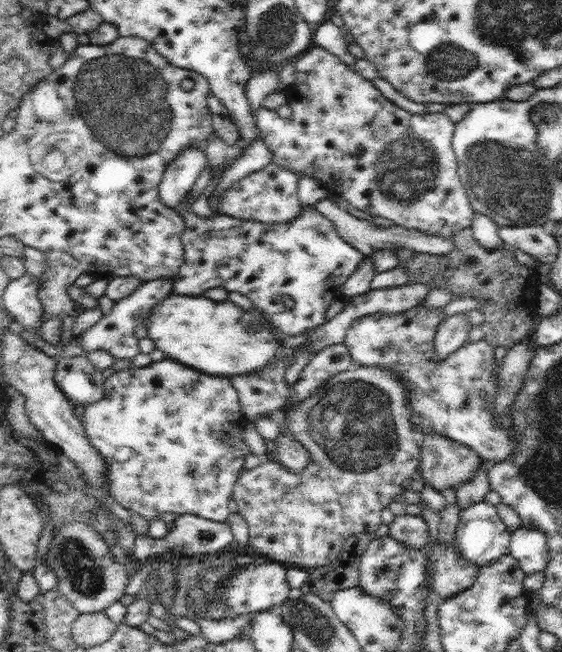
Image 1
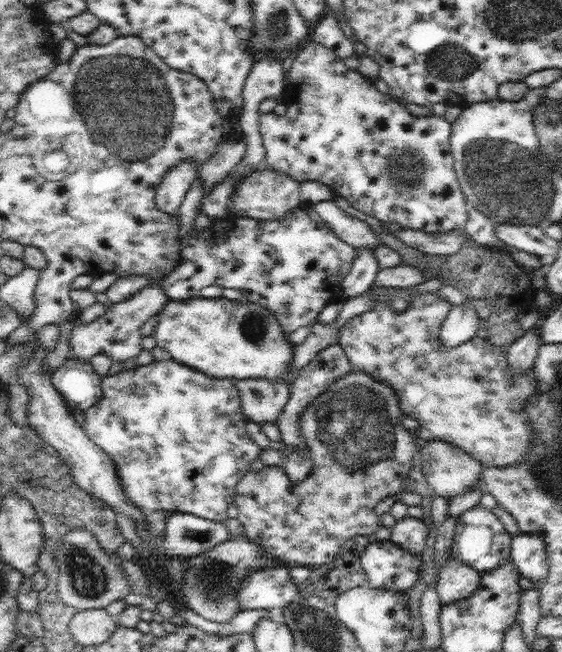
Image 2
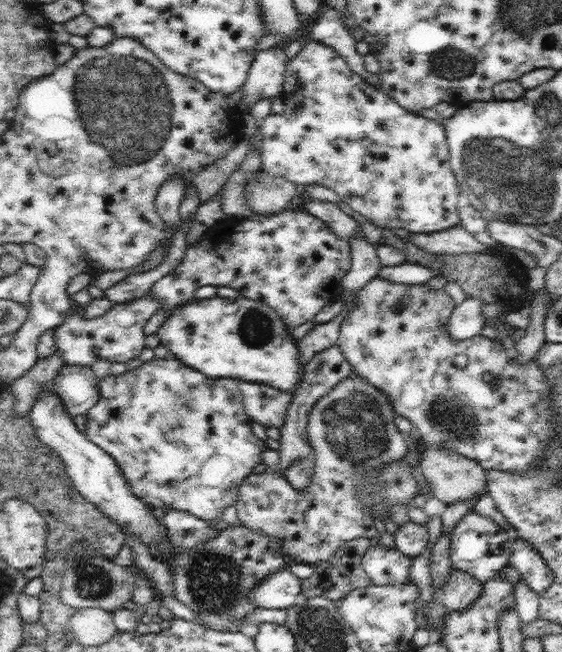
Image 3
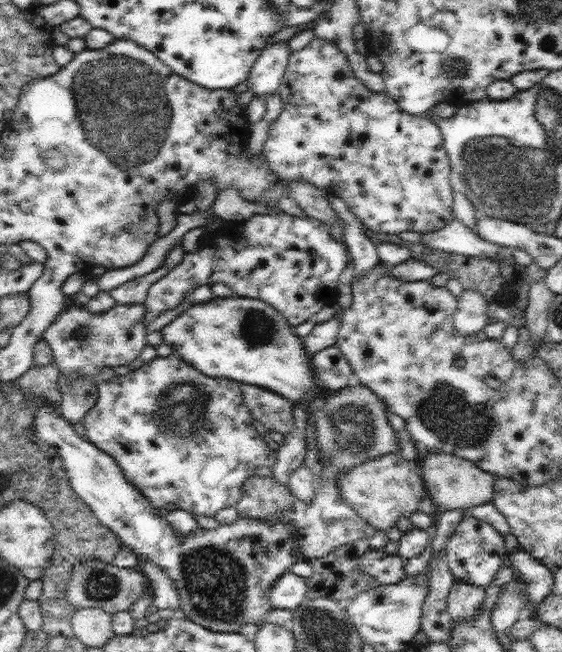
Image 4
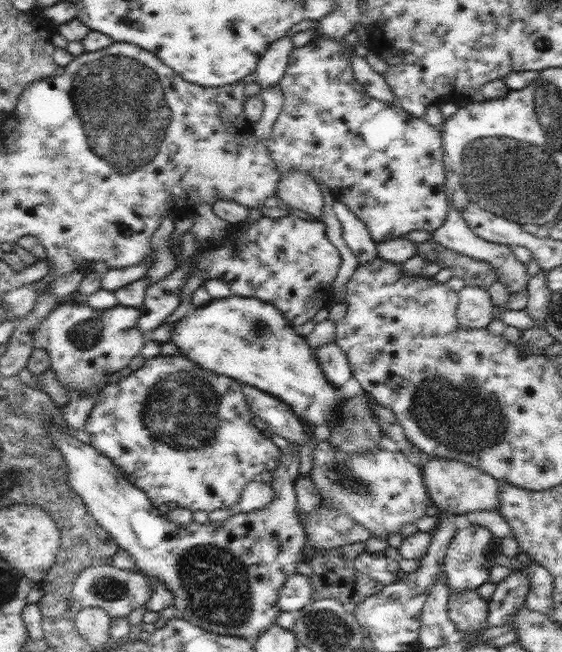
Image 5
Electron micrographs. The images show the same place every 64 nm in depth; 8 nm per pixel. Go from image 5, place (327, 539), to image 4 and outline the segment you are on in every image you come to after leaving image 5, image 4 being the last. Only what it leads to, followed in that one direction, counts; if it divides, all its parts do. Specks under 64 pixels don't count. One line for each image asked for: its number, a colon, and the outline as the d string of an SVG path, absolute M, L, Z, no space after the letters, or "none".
4: M359 384L355 390L349 390L347 386L341 390L331 392L319 408L313 410L313 426L317 436L317 446L321 452L319 464L321 474L315 478L317 482L317 494L311 504L305 504L303 500L295 498L285 484L279 484L273 476L261 478L261 476L249 476L241 488L241 498L235 504L235 510L239 512L239 518L253 518L253 520L291 520L295 526L295 542L299 548L301 560L315 560L327 556L337 546L355 542L355 540L369 540L375 536L375 528L367 524L357 512L339 496L337 480L347 470L355 468L357 464L371 462L379 456L399 452L395 432L391 424L387 422L387 404L383 404L377 394Z

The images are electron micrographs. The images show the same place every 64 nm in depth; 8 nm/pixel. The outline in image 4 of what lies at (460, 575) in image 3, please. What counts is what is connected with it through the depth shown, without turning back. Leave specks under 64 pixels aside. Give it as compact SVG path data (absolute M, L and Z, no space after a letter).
M455 580L447 596L447 612L449 616L453 616L453 624L475 620L481 614L483 598L485 598L485 588Z

